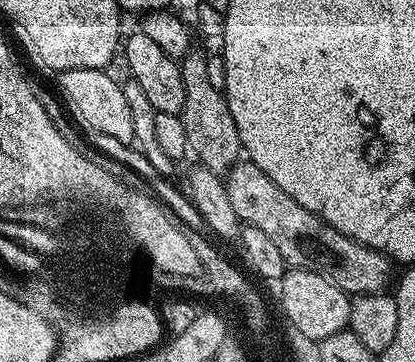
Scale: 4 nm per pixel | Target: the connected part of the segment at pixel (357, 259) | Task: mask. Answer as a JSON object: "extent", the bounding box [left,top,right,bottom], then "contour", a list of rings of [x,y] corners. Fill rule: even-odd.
{"extent":[225,163,392,297],"contour":[[[236,163],[226,174],[225,186],[240,224],[261,229],[277,245],[288,268],[300,267],[306,271],[321,273],[321,277],[333,281],[333,285],[337,285],[351,297],[378,295],[392,286],[392,260],[380,251],[342,235],[337,229],[333,229],[333,225],[309,213],[305,205],[297,205],[297,201],[293,201],[293,197],[289,197],[289,193],[285,193],[285,189],[281,189],[277,181],[261,173],[255,163]]]}

